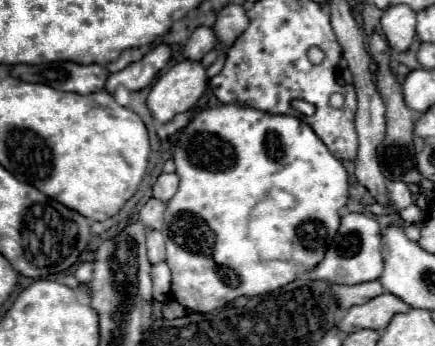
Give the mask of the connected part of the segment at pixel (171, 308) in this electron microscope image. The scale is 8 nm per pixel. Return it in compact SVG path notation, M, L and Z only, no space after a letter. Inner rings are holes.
M169 300L169 302L165 304L165 308L163 308L163 318L167 318L167 320L181 318L181 316L185 316L185 314L187 314L187 310L185 310L179 302L175 302L175 300Z

